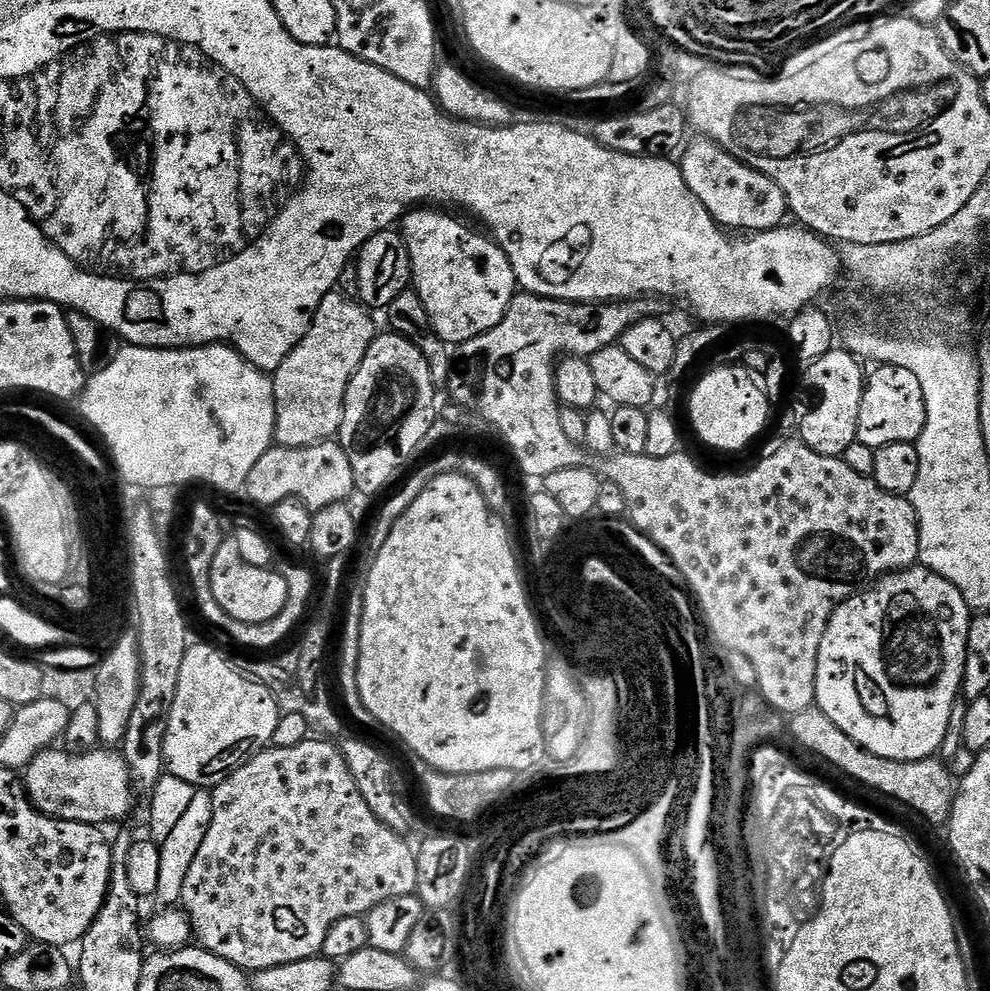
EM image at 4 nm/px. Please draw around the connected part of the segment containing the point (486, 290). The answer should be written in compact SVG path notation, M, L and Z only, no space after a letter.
M436 206L413 208L403 218L402 235L410 254L411 287L422 298L422 306L426 306L426 314L430 314L430 322L437 334L449 346L459 346L467 340L486 334L486 330L502 322L513 296L518 291L518 285L510 258L495 240L483 231L480 233L467 228L462 221L455 220L444 212L447 211Z

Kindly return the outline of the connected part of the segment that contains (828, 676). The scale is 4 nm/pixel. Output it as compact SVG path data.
M913 566L904 568L900 572L892 572L889 576L883 576L881 580L876 581L871 588L859 592L857 596L852 596L842 606L838 606L838 610L834 610L834 614L830 618L830 626L826 626L826 634L822 636L822 650L818 650L818 674L816 675L816 703L815 707L822 710L822 714L826 714L826 718L830 718L830 722L834 722L834 726L838 726L838 730L842 730L854 742L858 742L858 746L865 748L870 754L878 754L878 758L890 758L891 760L926 760L935 757L940 751L942 742L946 738L946 730L950 726L950 718L954 706L958 703L958 697L961 695L963 686L963 670L966 666L967 652L967 635L970 634L970 628L974 613L968 607L966 598L962 598L962 594L950 582L946 582L946 578L942 578L938 574L934 574L928 568L923 566Z

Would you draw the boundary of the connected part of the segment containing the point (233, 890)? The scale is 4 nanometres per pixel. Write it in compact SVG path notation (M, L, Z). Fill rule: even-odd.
M309 738L298 746L264 749L250 762L234 770L215 788L211 789L213 798L213 817L206 838L194 857L194 862L187 871L186 882L183 883L179 907L188 916L192 924L195 943L210 954L243 968L245 973L255 974L262 970L270 970L270 966L286 966L286 962L298 962L311 956L320 955L322 942L326 942L326 934L330 934L330 926L342 918L367 916L378 902L386 902L390 898L402 898L415 893L418 882L416 855L413 845L410 846L405 837L397 835L370 811L366 806L362 793L358 790L358 782L354 782L354 774L350 774L350 766L346 766L346 758L339 747L328 738Z

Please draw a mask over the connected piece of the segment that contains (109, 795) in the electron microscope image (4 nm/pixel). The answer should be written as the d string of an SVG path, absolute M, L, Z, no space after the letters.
M60 746L47 748L29 762L22 783L32 805L56 820L105 826L132 812L132 775L123 755L116 750L74 753Z

